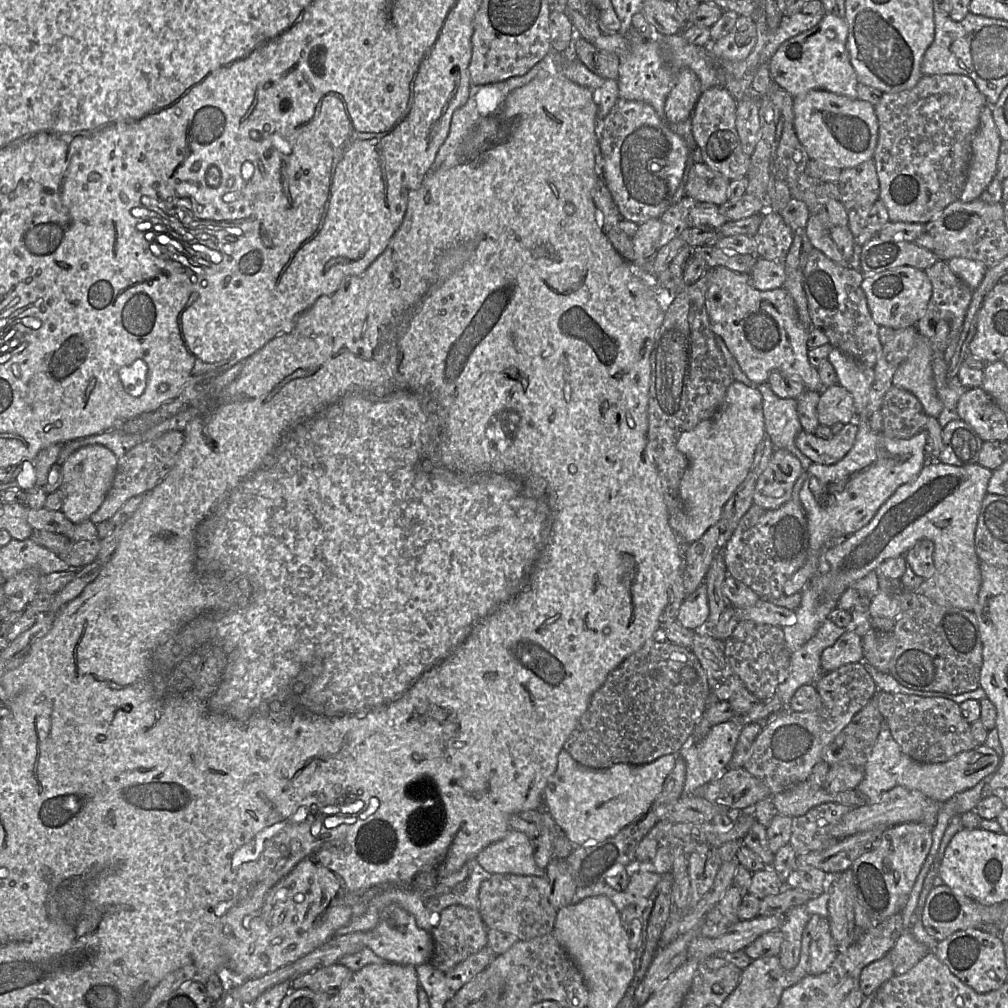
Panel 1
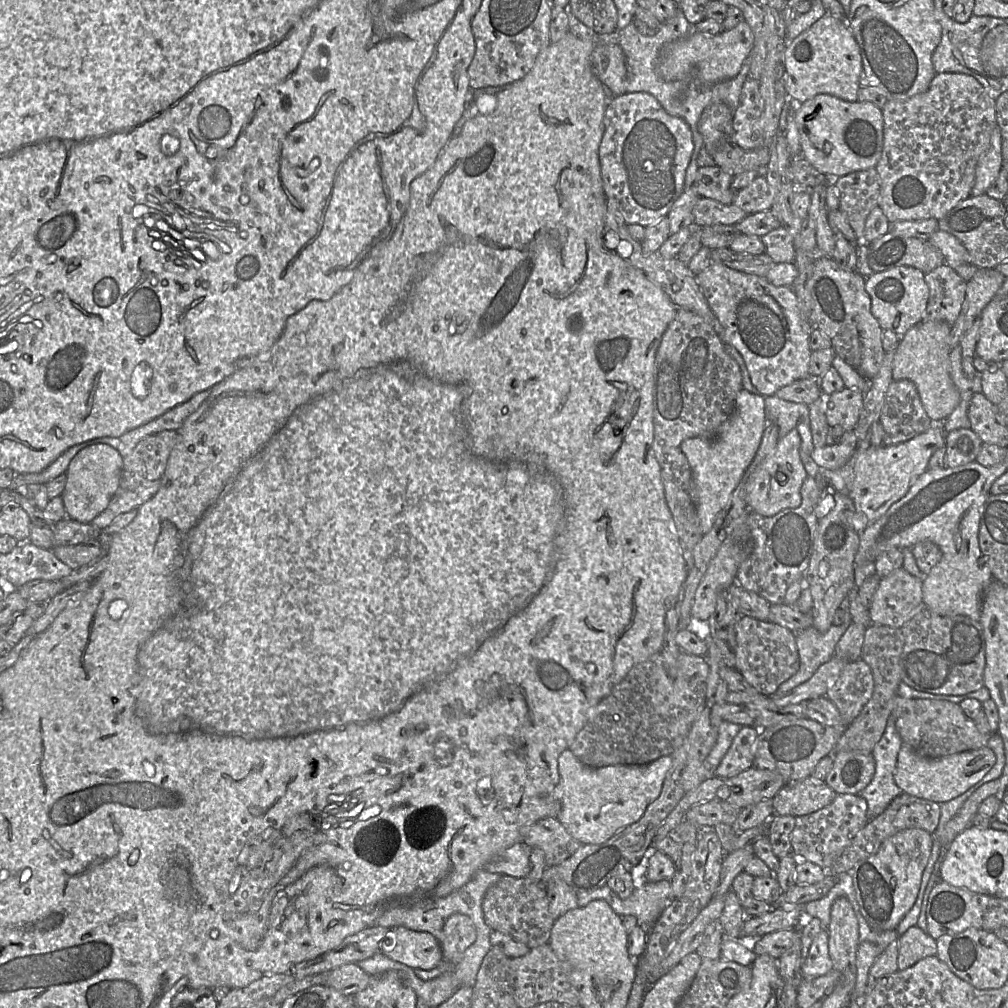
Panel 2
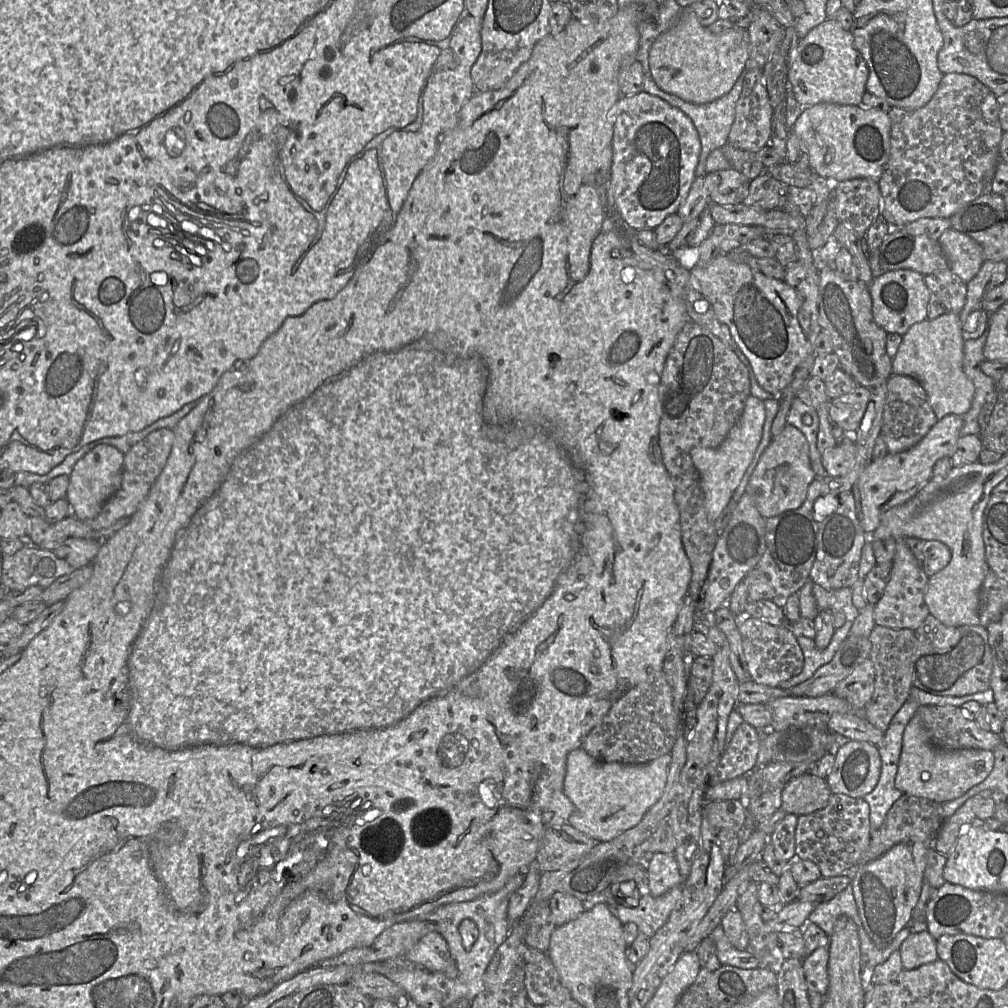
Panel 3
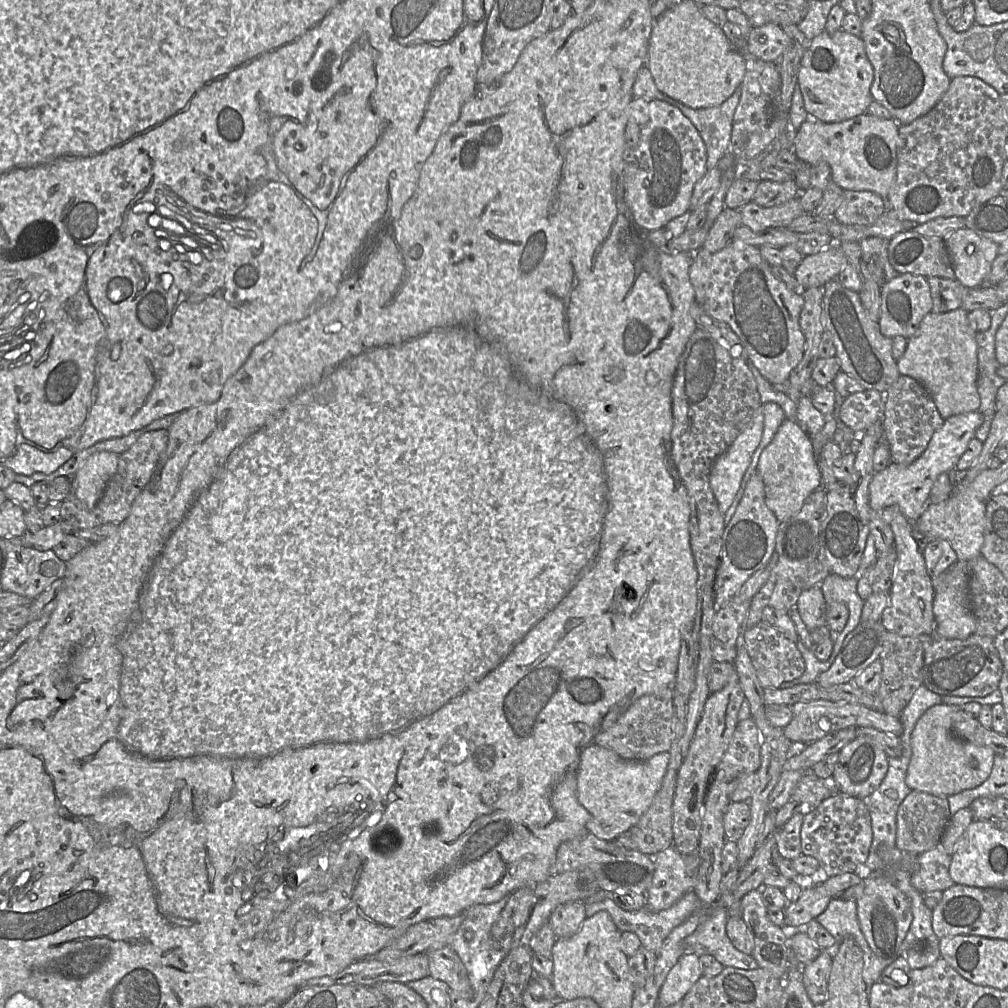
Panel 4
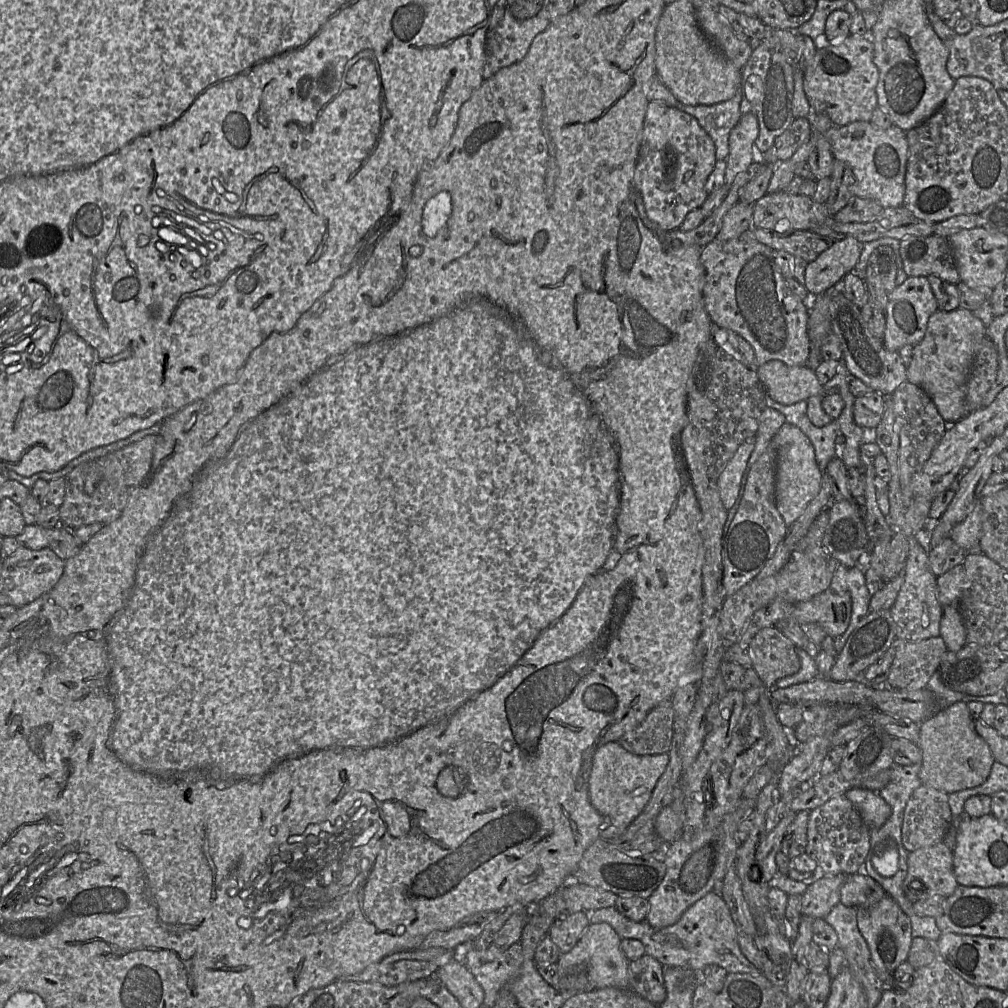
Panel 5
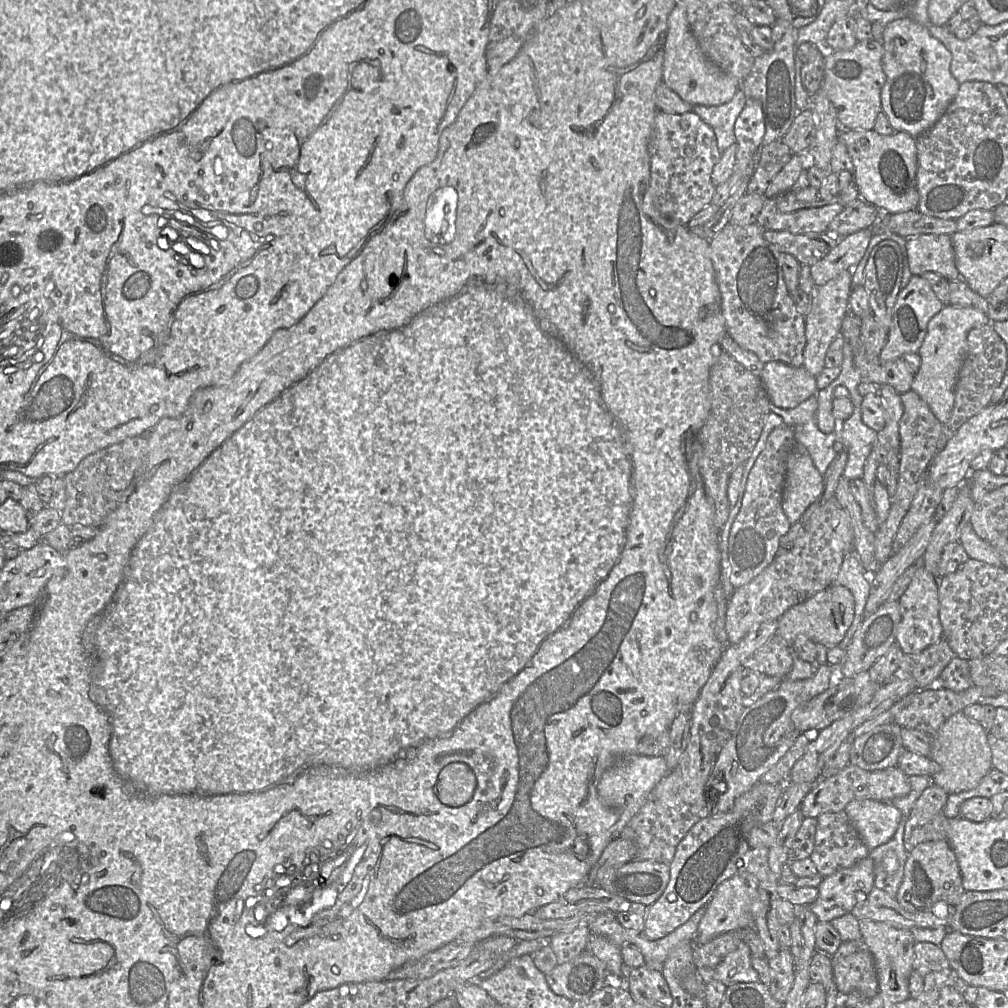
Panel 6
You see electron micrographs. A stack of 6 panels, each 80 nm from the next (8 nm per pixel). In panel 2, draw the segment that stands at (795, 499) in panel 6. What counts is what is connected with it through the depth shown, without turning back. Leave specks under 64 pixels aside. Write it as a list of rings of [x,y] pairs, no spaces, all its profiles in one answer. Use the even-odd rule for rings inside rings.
[[[793,429],[779,438],[775,450],[750,474],[746,483],[746,502],[750,511],[771,517],[801,504],[801,487],[808,475],[800,457],[800,447],[801,437],[797,429]]]

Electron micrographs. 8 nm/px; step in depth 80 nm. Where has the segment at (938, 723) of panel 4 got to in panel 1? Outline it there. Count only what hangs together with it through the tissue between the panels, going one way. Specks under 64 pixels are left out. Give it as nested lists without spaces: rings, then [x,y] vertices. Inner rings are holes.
[[[985,744],[963,751],[950,760],[940,763],[921,763],[902,754],[897,765],[897,784],[910,790],[918,790],[928,798],[946,802],[954,795],[974,787],[984,777],[993,774],[1001,758]]]

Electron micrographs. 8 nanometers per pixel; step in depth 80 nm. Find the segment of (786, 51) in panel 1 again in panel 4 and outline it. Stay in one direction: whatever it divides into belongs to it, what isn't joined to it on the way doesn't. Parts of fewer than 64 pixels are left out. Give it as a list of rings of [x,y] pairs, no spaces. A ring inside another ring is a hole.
[[[843,30],[834,33],[823,31],[814,37],[809,48],[804,51],[798,73],[798,85],[806,112],[824,123],[838,123],[867,113],[870,103],[874,100],[870,93],[873,79],[874,69],[867,58],[864,41]]]

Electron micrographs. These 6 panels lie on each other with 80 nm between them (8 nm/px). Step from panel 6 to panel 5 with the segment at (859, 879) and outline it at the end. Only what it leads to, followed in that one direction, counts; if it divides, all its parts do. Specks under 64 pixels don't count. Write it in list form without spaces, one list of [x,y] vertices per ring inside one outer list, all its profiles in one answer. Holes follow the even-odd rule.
[[[818,875],[800,896],[801,915],[824,919],[840,903],[840,889],[848,875]]]

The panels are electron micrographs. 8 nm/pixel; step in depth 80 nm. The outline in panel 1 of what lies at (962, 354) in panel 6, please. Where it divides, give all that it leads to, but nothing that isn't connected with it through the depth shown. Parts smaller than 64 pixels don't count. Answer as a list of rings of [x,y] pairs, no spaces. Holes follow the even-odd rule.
[[[920,334],[906,360],[896,370],[892,386],[914,394],[929,417],[937,418],[943,410],[938,397],[932,369],[933,350],[927,339]]]

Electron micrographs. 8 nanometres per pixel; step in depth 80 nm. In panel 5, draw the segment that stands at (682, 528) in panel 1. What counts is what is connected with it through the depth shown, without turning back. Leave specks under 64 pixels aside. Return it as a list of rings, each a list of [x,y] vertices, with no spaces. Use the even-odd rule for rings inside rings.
[[[752,437],[740,445],[718,478],[720,498],[726,510],[731,509],[737,499],[742,476],[755,443],[756,437]]]

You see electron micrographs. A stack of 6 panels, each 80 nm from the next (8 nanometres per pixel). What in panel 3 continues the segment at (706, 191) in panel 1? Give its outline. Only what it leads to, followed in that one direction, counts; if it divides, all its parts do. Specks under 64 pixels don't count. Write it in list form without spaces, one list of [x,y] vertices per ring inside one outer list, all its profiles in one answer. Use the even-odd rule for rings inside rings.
[[[733,169],[706,173],[704,176],[710,203],[719,205],[742,204],[748,195],[749,184],[744,175]]]

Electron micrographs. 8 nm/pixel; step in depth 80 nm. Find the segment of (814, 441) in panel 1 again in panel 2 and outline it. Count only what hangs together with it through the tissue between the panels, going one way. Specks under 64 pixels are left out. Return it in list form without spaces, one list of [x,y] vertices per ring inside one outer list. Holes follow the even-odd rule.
[[[854,430],[845,431],[840,441],[834,445],[815,447],[811,453],[813,460],[822,468],[836,470],[844,466],[858,447]]]

